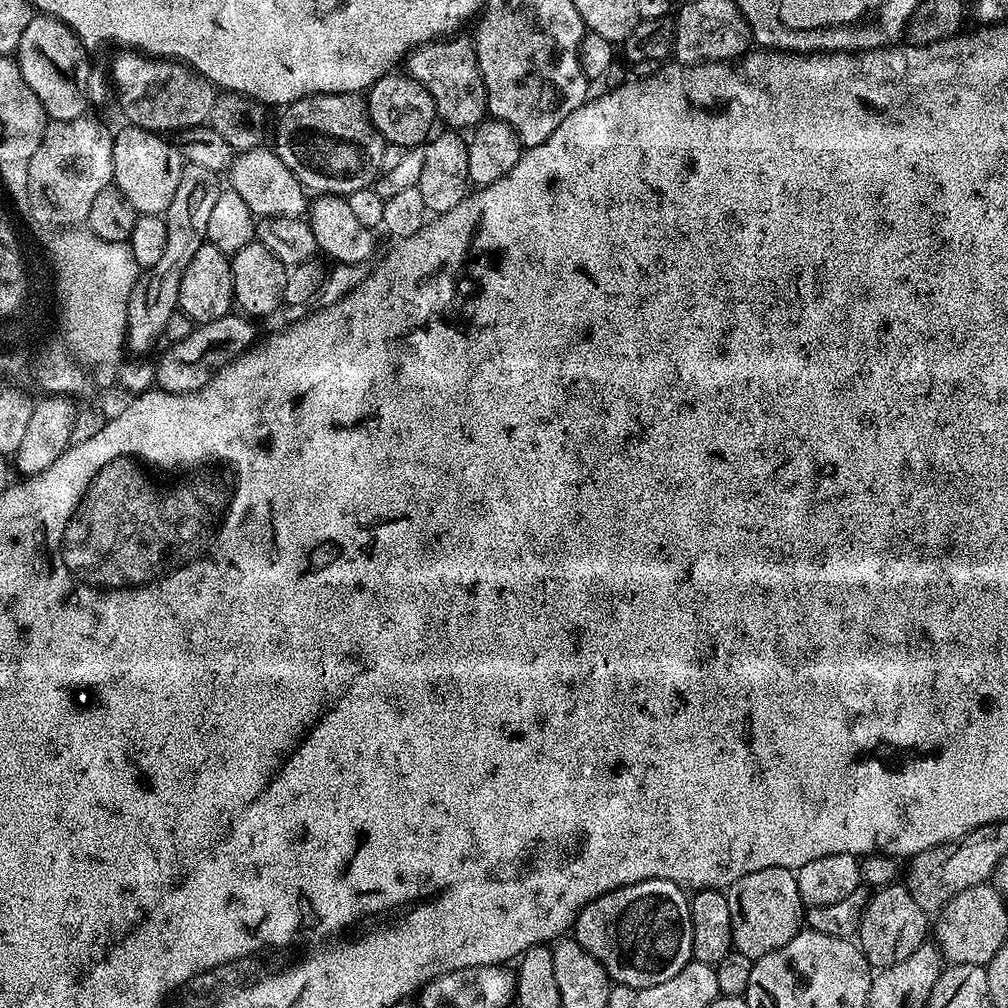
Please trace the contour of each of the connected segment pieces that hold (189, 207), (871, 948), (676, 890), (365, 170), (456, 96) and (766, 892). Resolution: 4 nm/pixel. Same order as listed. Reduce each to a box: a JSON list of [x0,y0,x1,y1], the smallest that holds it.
[[126,163,222,350],[858,882,930,970],[574,880,692,989],[274,92,386,198],[406,35,488,129],[726,868,802,961]]

